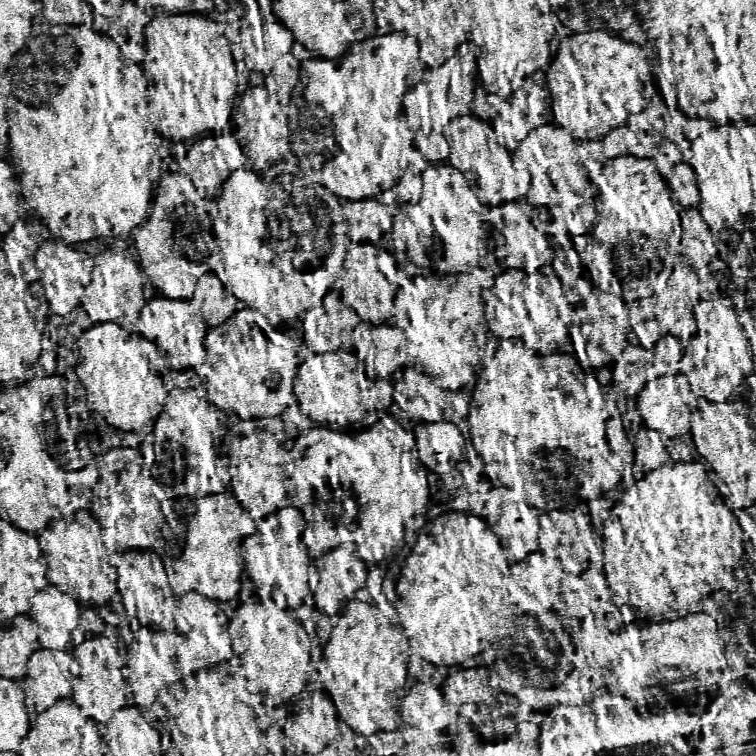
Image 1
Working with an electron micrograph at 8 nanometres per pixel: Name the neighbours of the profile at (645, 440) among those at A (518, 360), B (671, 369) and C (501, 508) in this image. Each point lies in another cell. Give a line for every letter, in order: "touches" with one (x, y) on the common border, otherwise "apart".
A: touches (633, 454)
B: apart
C: apart

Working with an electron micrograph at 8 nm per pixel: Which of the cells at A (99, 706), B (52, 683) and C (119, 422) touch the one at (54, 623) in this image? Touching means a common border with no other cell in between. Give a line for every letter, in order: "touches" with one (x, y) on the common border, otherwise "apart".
A: touches (78, 644)
B: touches (54, 649)
C: apart

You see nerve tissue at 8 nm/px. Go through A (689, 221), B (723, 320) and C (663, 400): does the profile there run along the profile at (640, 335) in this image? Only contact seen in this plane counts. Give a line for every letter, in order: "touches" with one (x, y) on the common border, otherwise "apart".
A: apart
B: apart
C: apart

